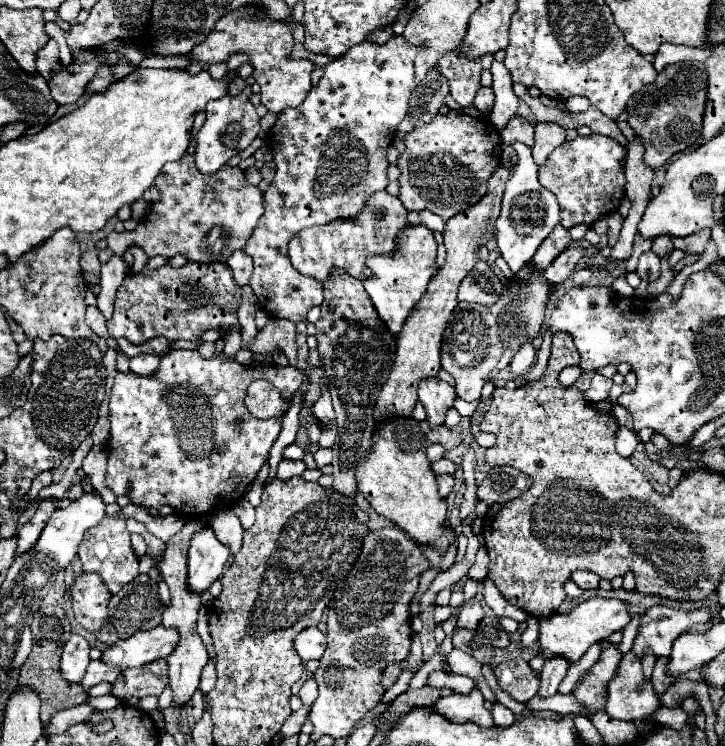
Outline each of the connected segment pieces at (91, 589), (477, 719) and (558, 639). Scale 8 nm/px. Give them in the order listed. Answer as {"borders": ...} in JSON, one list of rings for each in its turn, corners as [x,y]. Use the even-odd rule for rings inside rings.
{"borders":[[[[81,574],[71,586],[73,612],[77,622],[91,634],[109,624],[109,600],[111,592],[97,574]]],[[[473,688],[471,694],[451,694],[439,698],[433,706],[437,712],[443,712],[447,720],[465,722],[473,720],[479,726],[493,726],[493,716],[484,706],[484,698],[479,688]]],[[[589,598],[581,604],[577,604],[569,614],[555,614],[545,620],[541,620],[541,634],[539,634],[539,644],[541,644],[541,654],[543,658],[549,658],[553,654],[565,656],[569,662],[579,660],[587,648],[593,642],[605,640],[613,632],[623,630],[631,622],[629,614],[629,604],[617,598]]]]}

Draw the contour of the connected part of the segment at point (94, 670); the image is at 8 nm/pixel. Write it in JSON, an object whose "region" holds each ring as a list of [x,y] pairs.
{"region":[[[93,660],[93,662],[89,664],[89,668],[87,668],[83,680],[81,680],[81,686],[83,686],[85,690],[89,690],[89,688],[97,686],[97,684],[103,682],[103,680],[113,682],[113,680],[117,680],[117,676],[119,676],[117,668],[107,668],[107,664],[101,664],[101,660]]]}

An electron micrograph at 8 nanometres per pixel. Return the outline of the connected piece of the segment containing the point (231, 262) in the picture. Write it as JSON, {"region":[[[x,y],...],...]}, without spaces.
{"region":[[[243,250],[239,252],[233,252],[227,260],[227,266],[233,270],[233,278],[239,286],[245,286],[251,278],[251,272],[253,272],[253,260],[251,256],[247,256]]]}

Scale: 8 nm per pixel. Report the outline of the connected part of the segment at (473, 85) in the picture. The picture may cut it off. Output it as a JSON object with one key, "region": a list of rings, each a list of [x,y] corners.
{"region":[[[457,52],[443,56],[439,60],[437,68],[449,80],[453,100],[461,108],[469,108],[469,106],[473,106],[473,98],[475,98],[477,90],[481,88],[481,82],[479,82],[481,64],[479,64],[479,60],[465,60],[455,54]]]}

